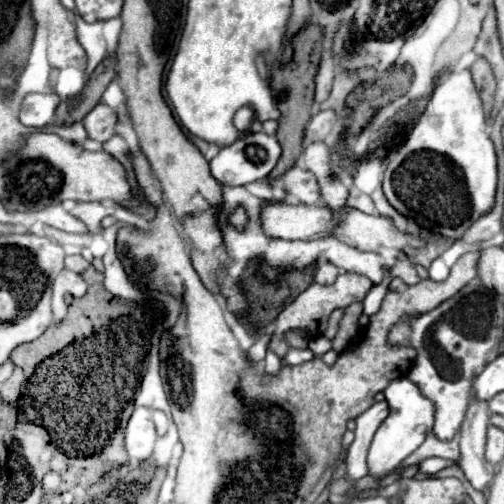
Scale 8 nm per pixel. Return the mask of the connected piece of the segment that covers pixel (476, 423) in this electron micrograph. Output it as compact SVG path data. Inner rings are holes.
M472 400L462 422L460 430L460 462L458 466L464 470L466 478L476 490L484 490L494 476L494 468L484 458L484 444L486 444L486 428L488 428L488 412L486 402Z

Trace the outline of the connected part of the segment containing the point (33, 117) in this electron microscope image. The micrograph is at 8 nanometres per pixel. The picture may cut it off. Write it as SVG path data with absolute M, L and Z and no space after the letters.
M26 94L20 104L20 122L28 128L44 128L54 120L54 112L60 104L60 96L48 94Z

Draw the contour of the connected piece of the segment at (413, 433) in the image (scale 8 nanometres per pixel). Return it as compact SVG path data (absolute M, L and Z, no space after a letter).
M406 376L392 380L388 388L384 390L384 394L390 404L390 414L376 430L370 450L368 450L368 474L378 480L394 472L400 466L400 462L406 456L410 456L426 440L426 436L432 432L434 414L436 414L434 402L426 398L422 390L414 382L410 382Z

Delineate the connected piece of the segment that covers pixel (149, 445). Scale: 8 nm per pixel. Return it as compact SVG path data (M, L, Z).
M136 408L126 426L126 452L130 460L148 460L156 442L156 428L148 408Z

